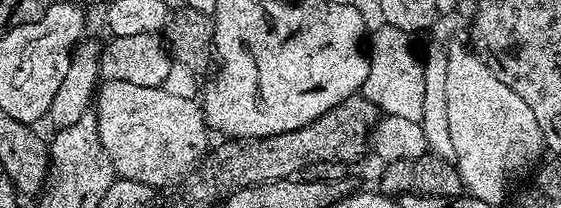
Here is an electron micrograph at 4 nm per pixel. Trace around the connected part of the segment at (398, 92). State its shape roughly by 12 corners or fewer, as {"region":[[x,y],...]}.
{"region":[[381,24],[360,93],[420,123],[424,66],[409,32]]}

